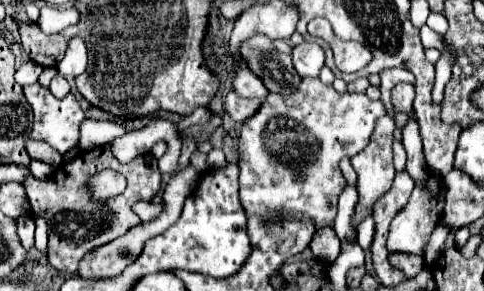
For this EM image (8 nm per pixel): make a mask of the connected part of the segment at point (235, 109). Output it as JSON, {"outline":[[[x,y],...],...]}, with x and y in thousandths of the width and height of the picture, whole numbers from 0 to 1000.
{"outline":[[[473,316],[473,323],[469,323],[469,351],[465,351],[473,399],[477,399],[481,412],[494,412],[498,426],[502,426],[510,405],[519,405],[519,399],[539,371],[539,357],[543,357],[543,344],[527,344],[527,337],[510,344],[510,337],[490,330],[486,316]]]}

